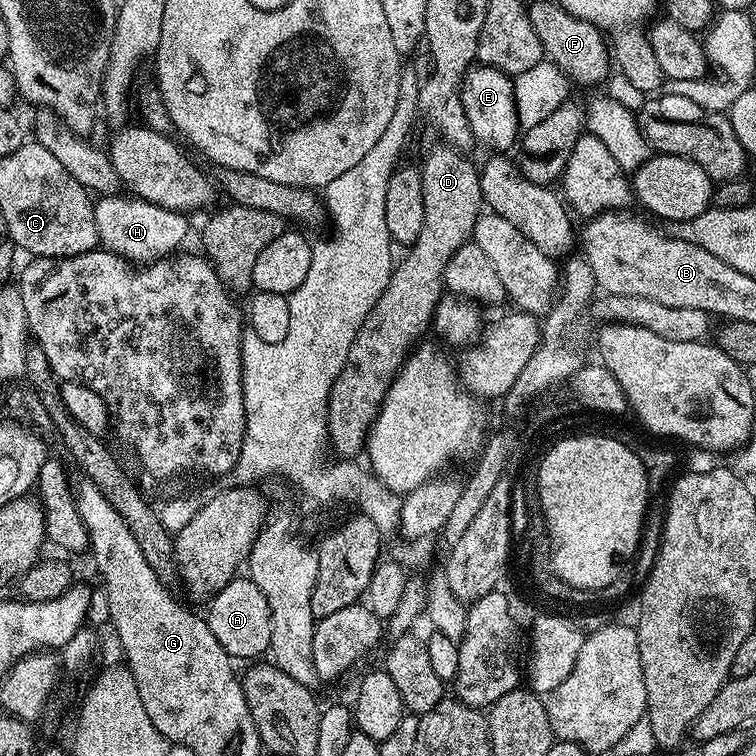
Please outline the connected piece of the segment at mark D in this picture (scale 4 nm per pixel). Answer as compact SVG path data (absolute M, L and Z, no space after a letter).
M447 142L432 144L424 156L424 165L419 165L420 181L422 182L422 230L418 238L407 249L408 257L397 263L392 269L392 276L388 279L386 290L382 298L366 314L354 342L350 346L350 354L344 369L338 374L328 398L328 438L331 447L336 447L335 455L340 458L356 458L365 451L368 431L380 412L380 404L396 377L396 371L404 362L410 349L421 339L424 331L429 331L436 315L436 307L440 297L445 295L444 268L450 262L451 256L464 243L472 240L472 231L476 220L482 215L485 207L484 195L480 189L480 173L477 165L467 160L465 153L459 148L453 148Z

